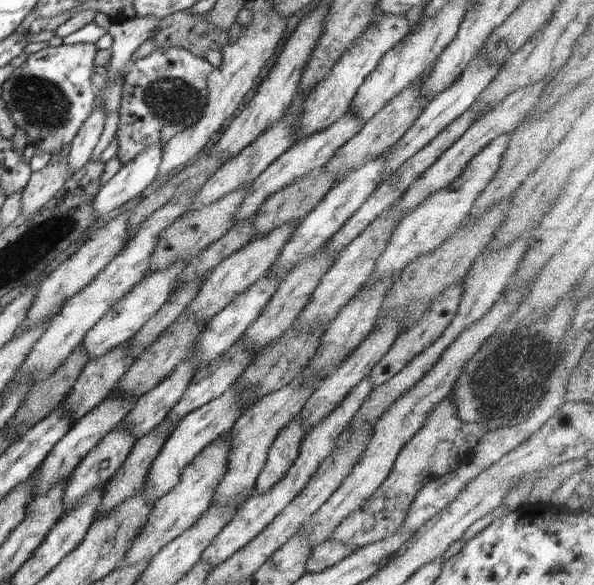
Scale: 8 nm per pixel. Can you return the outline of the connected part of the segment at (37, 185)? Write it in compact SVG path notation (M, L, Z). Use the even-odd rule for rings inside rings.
M66 157L59 162L49 162L41 170L32 172L28 184L21 193L22 217L29 217L37 213L48 201L64 187L64 183L71 179Z

